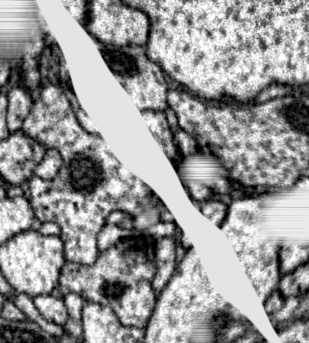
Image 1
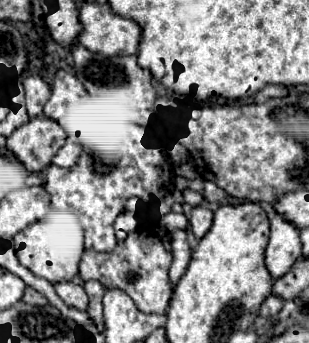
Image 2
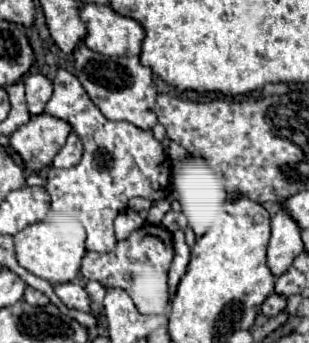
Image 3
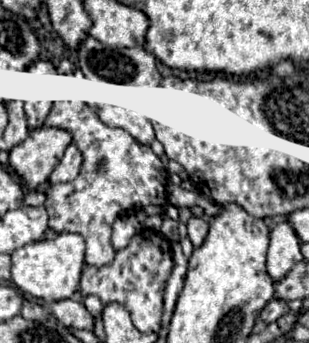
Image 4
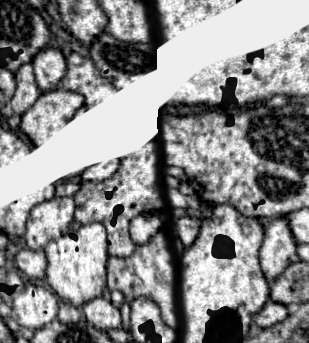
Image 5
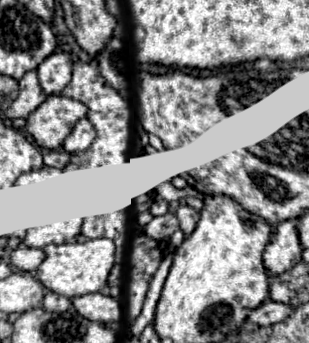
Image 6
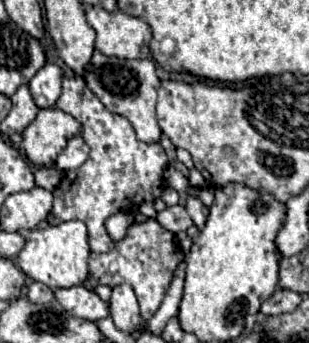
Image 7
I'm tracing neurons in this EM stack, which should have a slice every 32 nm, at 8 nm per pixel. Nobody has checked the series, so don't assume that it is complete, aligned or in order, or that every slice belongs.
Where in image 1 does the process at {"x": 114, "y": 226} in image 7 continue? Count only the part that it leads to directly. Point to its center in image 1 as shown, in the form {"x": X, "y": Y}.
{"x": 113, "y": 234}

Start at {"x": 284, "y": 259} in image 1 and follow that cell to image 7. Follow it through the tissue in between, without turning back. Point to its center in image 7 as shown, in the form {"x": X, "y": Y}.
{"x": 294, "y": 236}

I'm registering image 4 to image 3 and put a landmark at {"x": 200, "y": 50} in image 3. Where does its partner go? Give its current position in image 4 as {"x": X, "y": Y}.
{"x": 203, "y": 36}

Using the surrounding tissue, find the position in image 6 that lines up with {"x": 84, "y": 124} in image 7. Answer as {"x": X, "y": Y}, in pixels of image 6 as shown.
{"x": 93, "y": 109}

